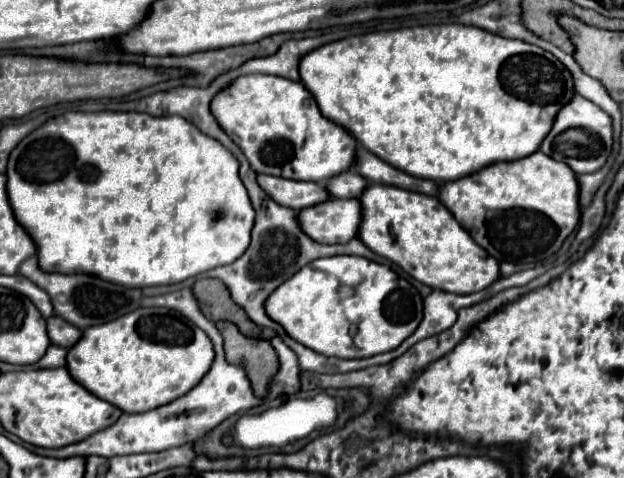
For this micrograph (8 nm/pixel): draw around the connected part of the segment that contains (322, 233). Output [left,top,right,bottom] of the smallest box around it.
[299,198,359,244]

